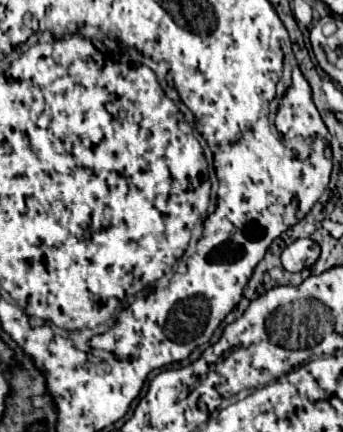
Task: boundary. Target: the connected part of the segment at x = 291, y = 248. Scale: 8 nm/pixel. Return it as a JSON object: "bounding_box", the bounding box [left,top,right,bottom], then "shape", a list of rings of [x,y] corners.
{"bounding_box":[282,239,320,271],"shape":[[[296,239],[282,251],[282,265],[286,271],[302,271],[312,267],[320,255],[320,247],[312,239]]]}

